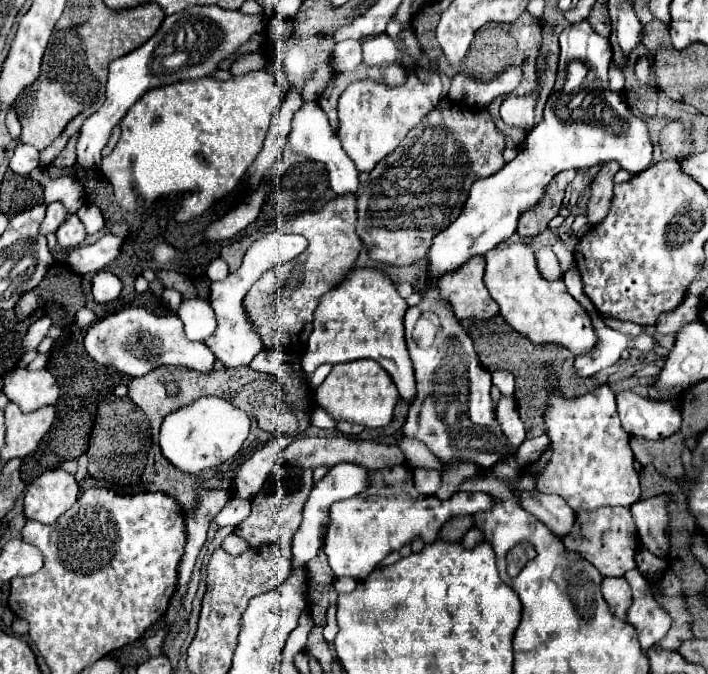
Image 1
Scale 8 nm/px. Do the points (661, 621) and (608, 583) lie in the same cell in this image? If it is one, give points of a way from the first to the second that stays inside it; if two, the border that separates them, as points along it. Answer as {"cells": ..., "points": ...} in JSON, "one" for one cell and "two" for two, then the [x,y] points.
{"cells":"two","points":[[624,577],[625,580],[627,580],[628,585],[631,587],[632,592],[632,604],[629,610],[627,610],[626,621]]}

